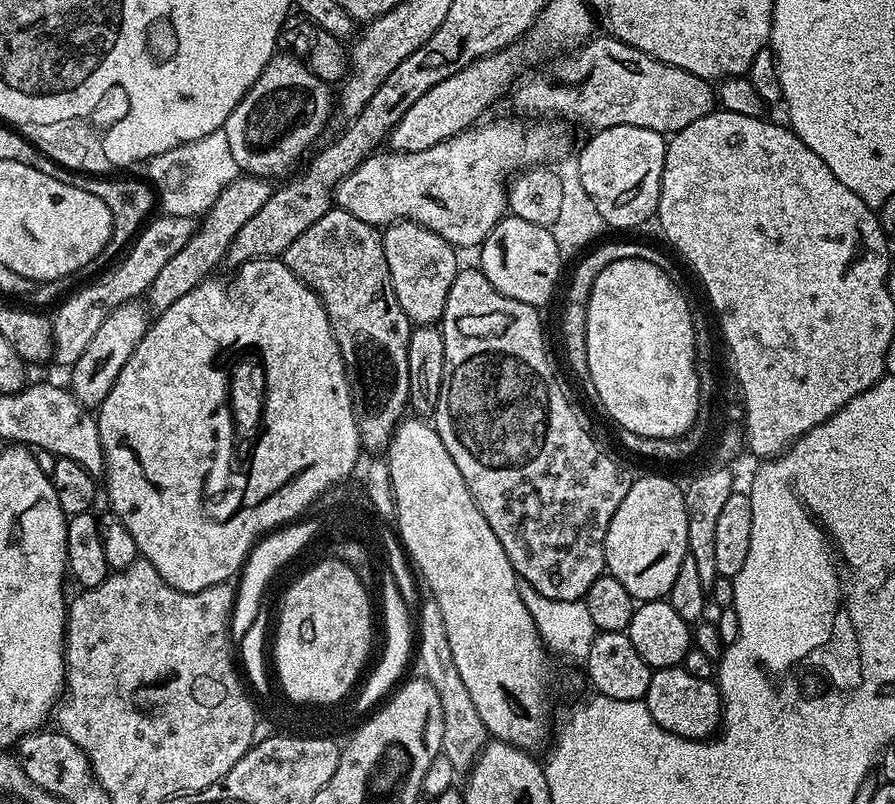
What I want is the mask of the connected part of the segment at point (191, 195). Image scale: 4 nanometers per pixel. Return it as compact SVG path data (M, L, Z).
M222 130L152 156L146 162L146 168L149 176L147 179L158 197L159 207L161 204L164 207L161 209L169 216L193 218L203 217L218 194L222 194L222 190L238 175L234 153L230 150L230 138L226 138Z

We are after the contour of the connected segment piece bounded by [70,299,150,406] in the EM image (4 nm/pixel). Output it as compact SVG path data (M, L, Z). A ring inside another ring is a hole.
M135 299L115 308L106 318L106 322L102 322L102 326L98 326L98 334L94 334L94 338L90 338L90 346L86 346L86 350L82 350L82 358L78 358L78 362L71 365L70 391L81 404L99 406L104 401L106 394L110 394L118 374L122 374L122 366L126 366L126 362L130 362L130 354L134 354L138 342L142 342L142 338L148 333L149 309L140 303L139 299Z

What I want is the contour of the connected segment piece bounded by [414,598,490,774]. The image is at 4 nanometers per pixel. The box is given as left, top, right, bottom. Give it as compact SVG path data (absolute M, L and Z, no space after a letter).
M431 598L420 608L420 624L418 620L418 643L414 648L414 656L420 659L423 679L429 680L440 695L442 702L442 750L446 758L456 767L457 773L464 774L475 764L480 751L484 749L490 737L482 717L478 714L470 693L462 682L462 674L458 674L458 666L454 666L454 654L450 654L450 638L446 638L446 621L442 618L442 610L438 602Z

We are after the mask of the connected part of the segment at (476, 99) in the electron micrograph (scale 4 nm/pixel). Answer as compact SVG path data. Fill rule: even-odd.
M518 47L501 49L490 56L484 56L452 77L438 82L436 86L422 95L404 114L388 133L387 147L393 152L417 152L426 150L451 136L465 131L481 119L480 115L512 84L512 60L520 56Z

